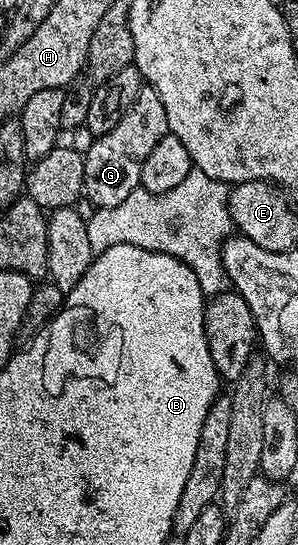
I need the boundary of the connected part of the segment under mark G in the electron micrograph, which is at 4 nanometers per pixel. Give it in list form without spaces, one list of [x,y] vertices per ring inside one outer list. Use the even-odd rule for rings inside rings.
[[[150,87],[144,89],[134,98],[134,106],[126,110],[126,114],[118,121],[118,126],[110,130],[110,134],[102,134],[95,137],[90,150],[84,153],[84,196],[92,203],[93,209],[113,208],[126,202],[135,188],[140,187],[140,175],[142,174],[142,162],[146,162],[150,150],[162,142],[164,136],[169,135],[168,123],[166,122],[166,110],[162,106],[162,98]]]

